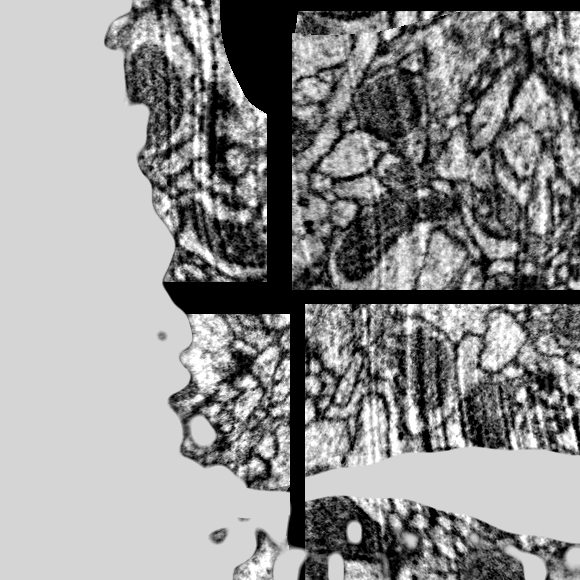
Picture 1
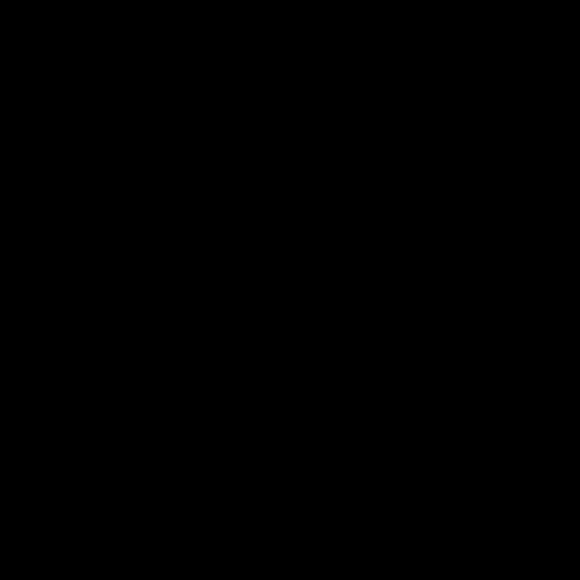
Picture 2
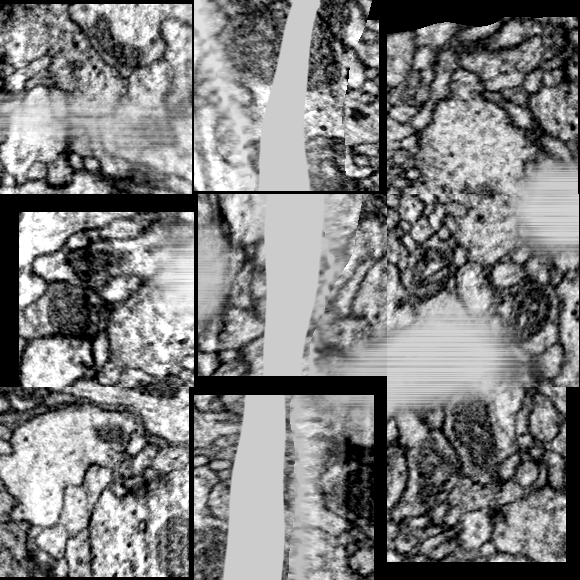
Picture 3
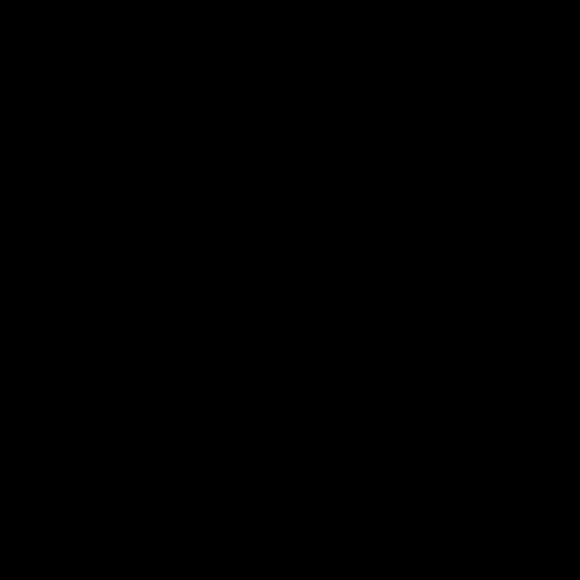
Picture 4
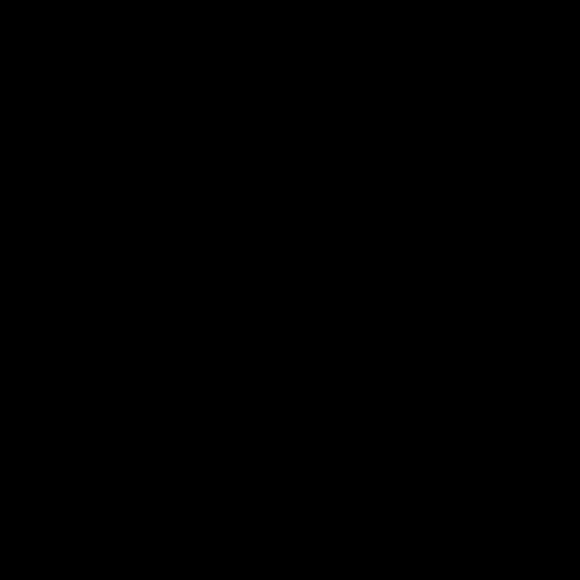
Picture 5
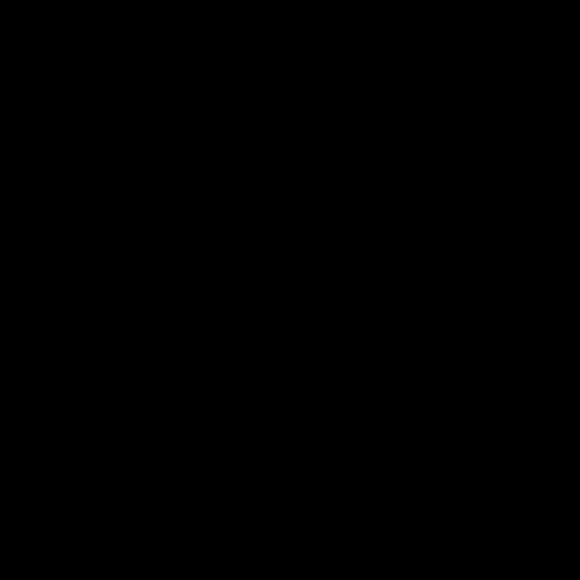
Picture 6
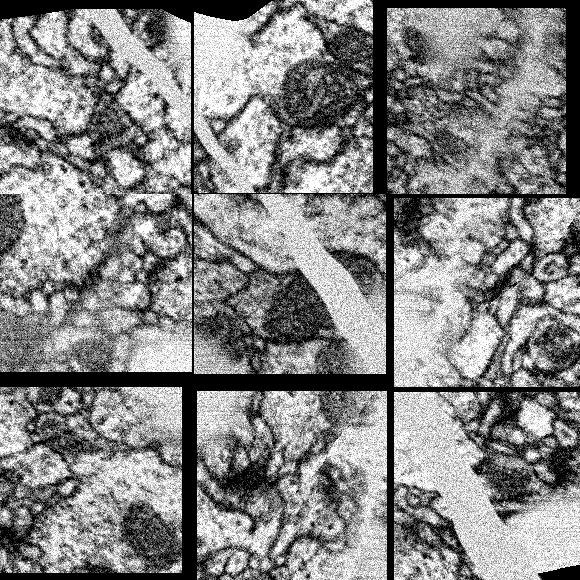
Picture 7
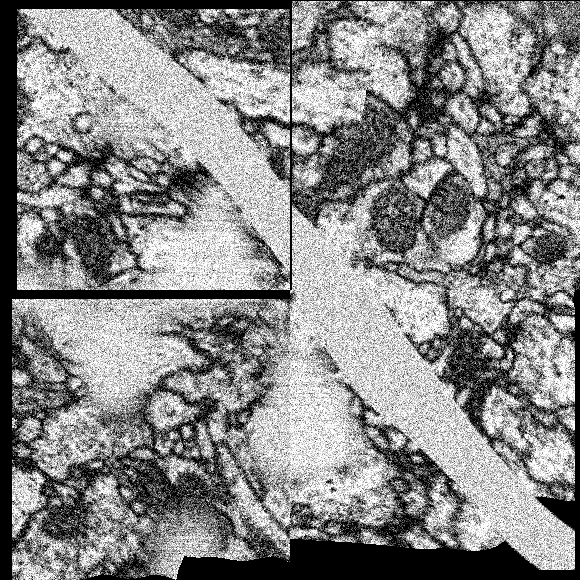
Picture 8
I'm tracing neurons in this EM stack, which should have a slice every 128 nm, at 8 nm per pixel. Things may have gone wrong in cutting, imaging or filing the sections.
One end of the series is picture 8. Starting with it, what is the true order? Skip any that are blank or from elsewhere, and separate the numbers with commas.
8, 7, 3, 1

